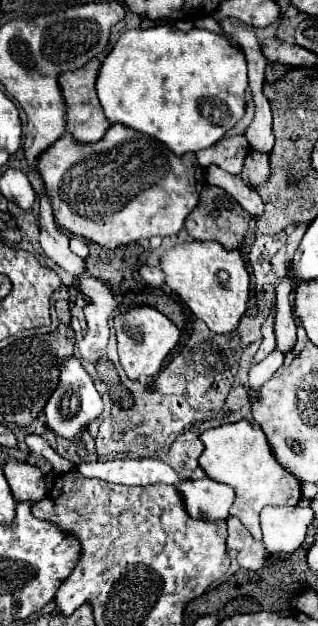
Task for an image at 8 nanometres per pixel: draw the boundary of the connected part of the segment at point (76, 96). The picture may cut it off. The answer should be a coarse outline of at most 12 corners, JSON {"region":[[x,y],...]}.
{"region":[[99,61],[59,73],[77,143],[97,143],[109,121],[95,95]]}

